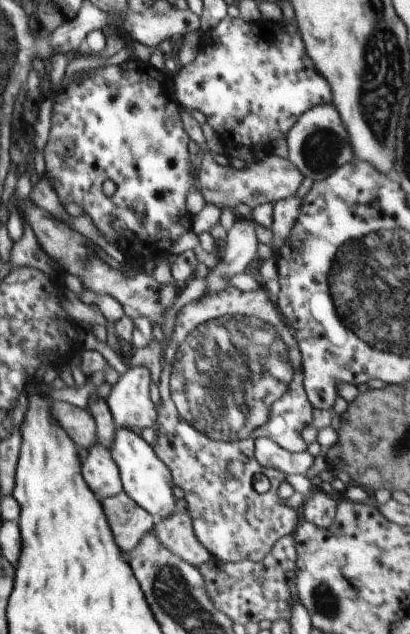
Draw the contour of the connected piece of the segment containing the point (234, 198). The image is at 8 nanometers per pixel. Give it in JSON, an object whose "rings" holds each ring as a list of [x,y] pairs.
{"rings":[[[182,105],[180,107],[180,118],[189,139],[194,140],[200,147],[201,155],[196,168],[196,172],[198,173],[196,187],[204,197],[206,204],[216,205],[220,211],[224,211],[224,209],[236,211],[236,205],[239,203],[244,203],[248,207],[255,208],[257,205],[266,203],[274,204],[279,200],[288,199],[295,196],[300,183],[305,179],[302,177],[302,173],[290,161],[282,159],[282,157],[277,157],[275,154],[268,154],[262,160],[255,158],[250,163],[246,163],[245,167],[240,170],[230,165],[218,165],[213,160],[212,152],[207,148],[201,125]]]}

